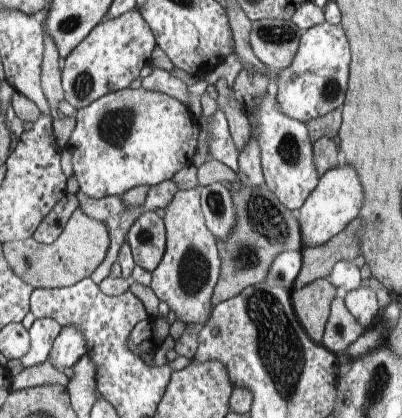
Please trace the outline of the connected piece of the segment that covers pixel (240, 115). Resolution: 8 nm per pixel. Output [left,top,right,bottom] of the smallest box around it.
[215,78,251,152]

